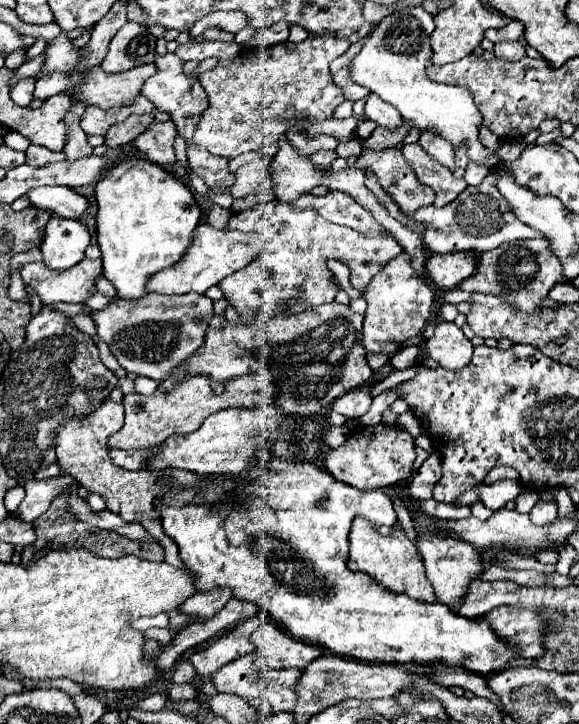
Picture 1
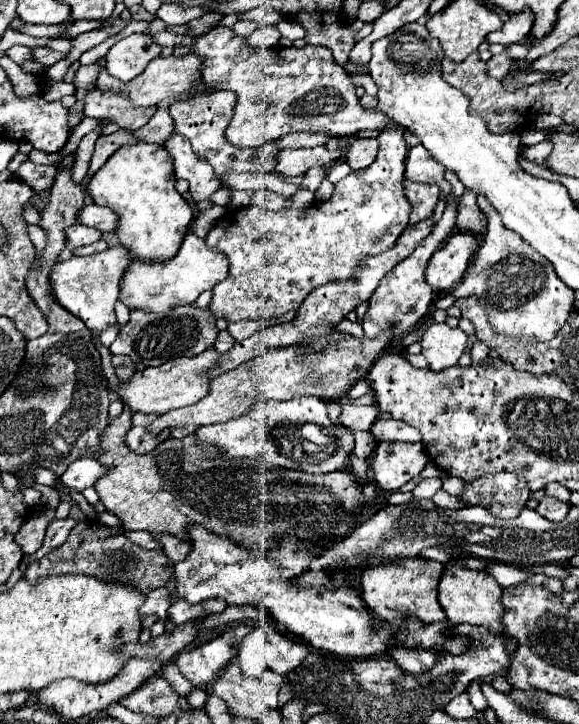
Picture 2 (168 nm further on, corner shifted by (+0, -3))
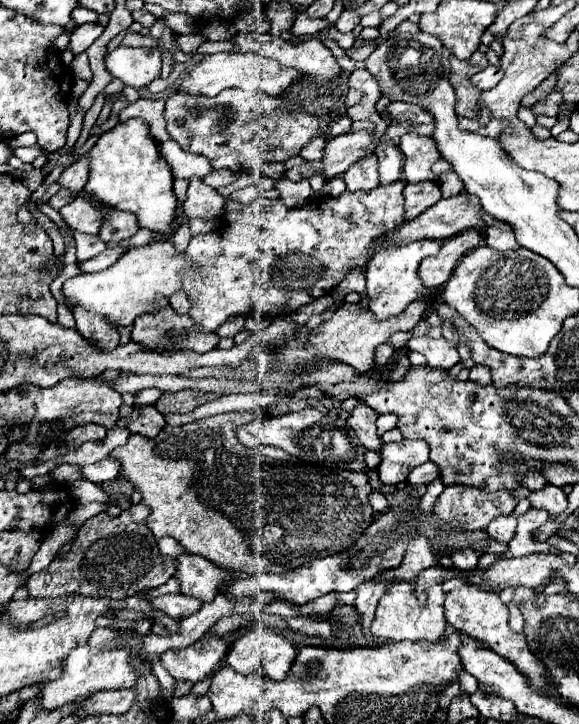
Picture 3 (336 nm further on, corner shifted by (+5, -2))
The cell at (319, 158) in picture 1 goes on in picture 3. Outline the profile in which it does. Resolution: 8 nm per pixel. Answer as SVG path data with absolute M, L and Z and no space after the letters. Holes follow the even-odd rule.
M282 178L280 182L276 182L276 190L280 192L280 200L288 206L300 206L308 198L312 198L312 194L314 194L308 180L290 182L290 180Z

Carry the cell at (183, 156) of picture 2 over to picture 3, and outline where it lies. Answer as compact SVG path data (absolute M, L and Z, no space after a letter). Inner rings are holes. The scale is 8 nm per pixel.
M190 178L190 188L188 188L188 198L182 204L184 214L188 218L218 218L224 214L226 208L226 198L220 196L214 188L206 186L202 178Z

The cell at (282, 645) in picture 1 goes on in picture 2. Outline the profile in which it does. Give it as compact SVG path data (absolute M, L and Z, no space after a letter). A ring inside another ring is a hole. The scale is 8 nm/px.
M259 623L241 641L241 651L237 659L243 673L245 667L251 663L263 663L275 673L289 673L297 665L301 665L301 661L305 661L307 655L309 655L309 647L305 643L279 633L269 623Z

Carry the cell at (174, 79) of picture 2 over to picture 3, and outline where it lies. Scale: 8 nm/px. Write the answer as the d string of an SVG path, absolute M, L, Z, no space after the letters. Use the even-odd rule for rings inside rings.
M222 52L206 56L198 66L188 68L188 76L182 80L178 90L188 94L204 94L216 96L226 88L242 88L242 90L260 90L270 96L284 96L292 84L300 80L300 72L294 68L280 68L280 64L272 58L264 58L254 52Z

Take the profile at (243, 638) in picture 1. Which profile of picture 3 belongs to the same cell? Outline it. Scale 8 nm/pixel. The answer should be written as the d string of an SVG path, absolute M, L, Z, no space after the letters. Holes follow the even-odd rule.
M204 636L196 644L190 644L182 650L168 650L164 652L162 666L174 676L176 680L188 680L192 684L212 676L228 652L228 642L216 636Z

